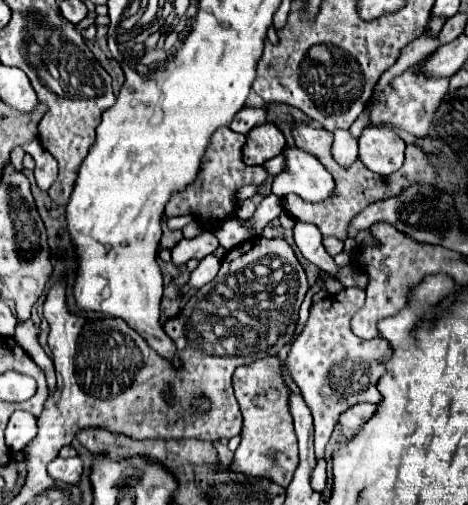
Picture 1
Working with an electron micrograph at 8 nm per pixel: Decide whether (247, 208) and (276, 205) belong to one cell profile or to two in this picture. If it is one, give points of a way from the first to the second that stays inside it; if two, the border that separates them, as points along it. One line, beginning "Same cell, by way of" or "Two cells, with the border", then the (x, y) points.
Two cells, with the border (249, 220), (256, 213), (256, 210), (258, 209), (258, 206), (262, 203), (262, 200), (265, 198), (265, 195)

